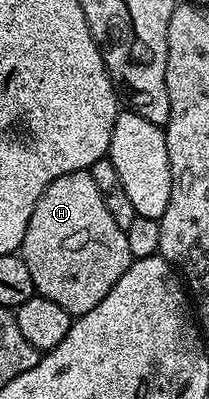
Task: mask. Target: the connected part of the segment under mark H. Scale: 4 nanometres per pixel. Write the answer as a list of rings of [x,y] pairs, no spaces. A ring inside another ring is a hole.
[[[89,171],[67,173],[47,185],[43,197],[39,197],[35,205],[35,213],[31,213],[31,221],[27,221],[27,233],[23,233],[19,254],[31,272],[34,292],[67,309],[70,317],[95,309],[95,305],[99,305],[99,301],[103,301],[111,289],[115,289],[115,281],[127,273],[134,261],[131,249],[127,246],[125,231],[115,225],[103,201],[103,193],[99,193]]]

